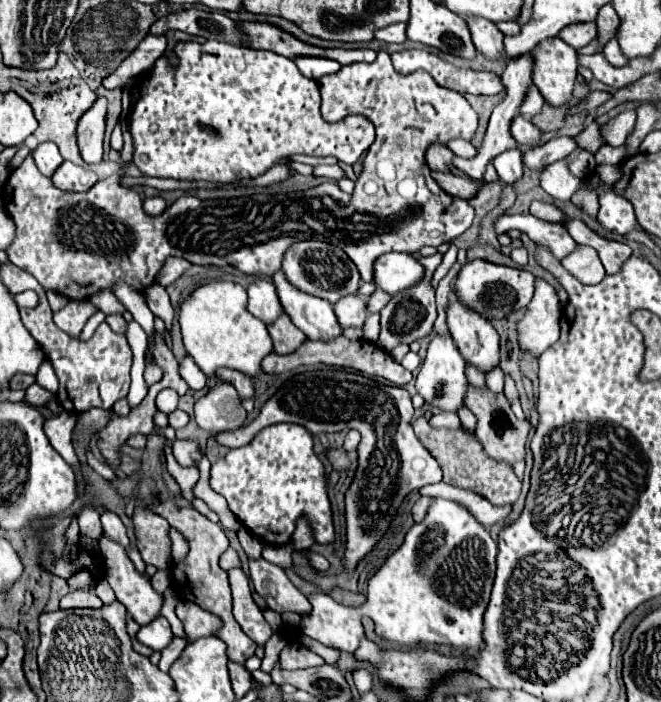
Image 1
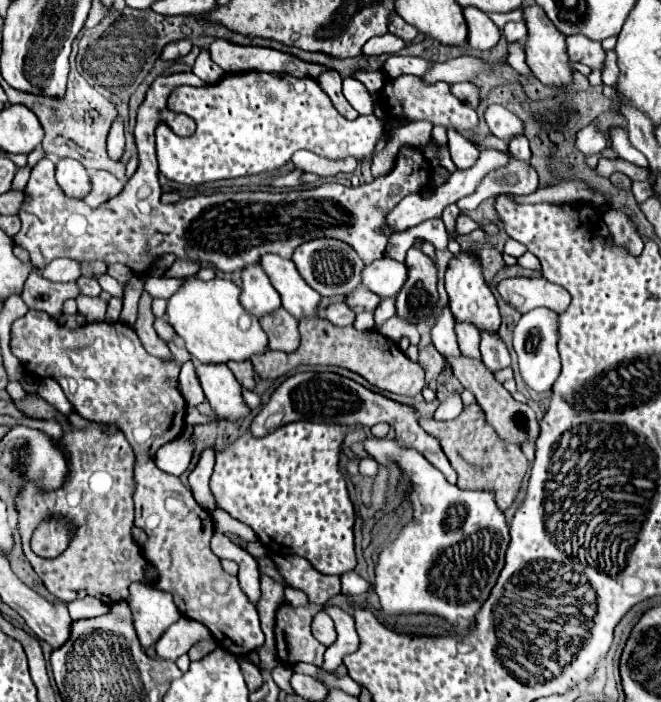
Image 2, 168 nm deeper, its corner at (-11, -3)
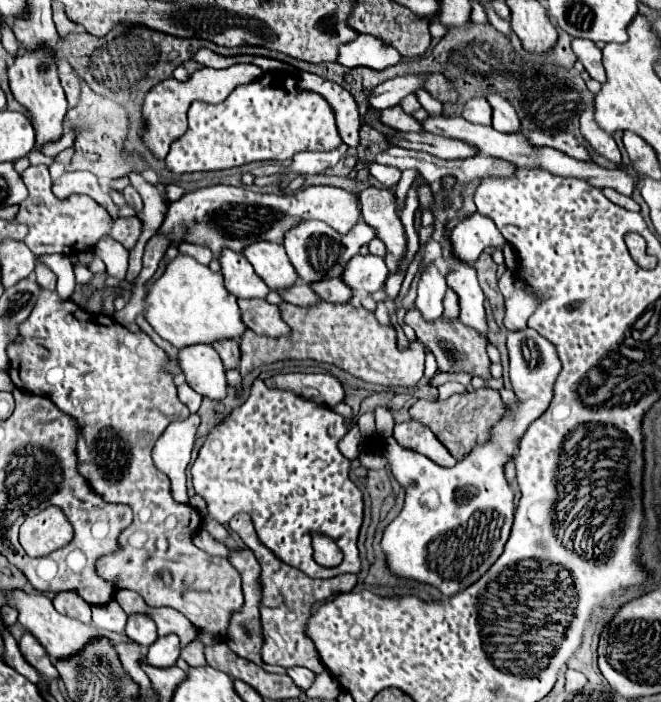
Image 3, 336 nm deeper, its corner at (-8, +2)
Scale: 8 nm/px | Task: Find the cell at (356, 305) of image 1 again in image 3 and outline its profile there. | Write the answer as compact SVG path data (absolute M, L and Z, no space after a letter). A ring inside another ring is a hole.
M303 281L295 283L289 291L281 291L281 295L283 295L283 299L287 303L299 305L299 307L313 307L313 305L317 305L321 301L319 295L307 283L303 283Z

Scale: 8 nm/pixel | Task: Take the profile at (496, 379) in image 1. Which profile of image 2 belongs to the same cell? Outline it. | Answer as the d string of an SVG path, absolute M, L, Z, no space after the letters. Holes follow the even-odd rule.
M486 330L480 332L480 354L482 354L482 362L488 364L492 372L510 366L510 354L498 334Z

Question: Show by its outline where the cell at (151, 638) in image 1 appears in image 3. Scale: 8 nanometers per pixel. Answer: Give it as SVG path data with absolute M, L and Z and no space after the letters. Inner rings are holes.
M165 635L165 637L159 637L151 647L149 647L149 653L147 653L147 663L153 665L153 667L171 667L175 665L177 657L179 657L179 637L177 635Z

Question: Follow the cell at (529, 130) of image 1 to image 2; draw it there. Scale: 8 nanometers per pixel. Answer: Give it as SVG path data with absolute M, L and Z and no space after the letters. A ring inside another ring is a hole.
M492 104L488 106L488 110L484 112L484 120L490 128L490 132L502 140L510 140L512 134L520 134L522 132L522 122L520 118L516 118L510 110L506 110L500 104Z

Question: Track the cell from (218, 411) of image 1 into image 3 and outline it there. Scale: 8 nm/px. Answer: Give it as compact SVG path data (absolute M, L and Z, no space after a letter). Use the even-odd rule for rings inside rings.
M193 345L179 351L181 369L187 383L213 401L223 401L227 397L225 367L217 351L209 345Z

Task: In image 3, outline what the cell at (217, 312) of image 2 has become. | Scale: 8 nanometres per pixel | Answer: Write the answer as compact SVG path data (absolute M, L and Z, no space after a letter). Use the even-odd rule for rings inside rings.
M177 255L165 267L165 273L153 283L149 291L147 303L147 321L177 349L197 343L213 345L215 341L223 339L241 339L247 331L237 299L223 285L223 275L213 273L207 265L201 265L187 255Z

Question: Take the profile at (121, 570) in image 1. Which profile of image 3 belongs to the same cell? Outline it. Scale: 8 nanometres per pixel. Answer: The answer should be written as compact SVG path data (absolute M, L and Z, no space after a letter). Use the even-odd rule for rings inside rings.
M135 613L135 615L129 615L127 619L127 627L125 627L125 633L137 641L139 645L143 647L149 647L159 635L157 635L157 625L155 621L145 615L145 613Z

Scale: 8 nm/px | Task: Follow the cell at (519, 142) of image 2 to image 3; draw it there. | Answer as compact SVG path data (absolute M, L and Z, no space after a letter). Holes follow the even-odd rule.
M487 95L491 107L493 107L493 127L503 133L519 133L521 121L511 107L507 99L501 99L499 95Z

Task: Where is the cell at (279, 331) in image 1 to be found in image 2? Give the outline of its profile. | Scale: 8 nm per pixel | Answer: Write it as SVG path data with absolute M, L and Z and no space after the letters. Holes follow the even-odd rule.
M278 308L276 312L258 318L260 326L268 334L268 348L270 350L282 350L282 352L294 352L300 346L300 332L298 332L298 320L286 312L284 308Z

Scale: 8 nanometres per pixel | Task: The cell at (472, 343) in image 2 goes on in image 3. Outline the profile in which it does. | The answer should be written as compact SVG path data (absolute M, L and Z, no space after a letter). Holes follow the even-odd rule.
M447 289L443 305L445 305L445 317L447 319L451 319L451 321L459 319L459 297L457 297L457 293L453 289Z

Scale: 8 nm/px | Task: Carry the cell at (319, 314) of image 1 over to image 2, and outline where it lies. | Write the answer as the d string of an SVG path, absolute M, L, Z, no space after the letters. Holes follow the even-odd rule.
M266 254L260 260L262 270L268 274L272 286L282 298L282 306L296 318L318 316L320 294L316 294L298 274L292 260L280 258L278 254Z

